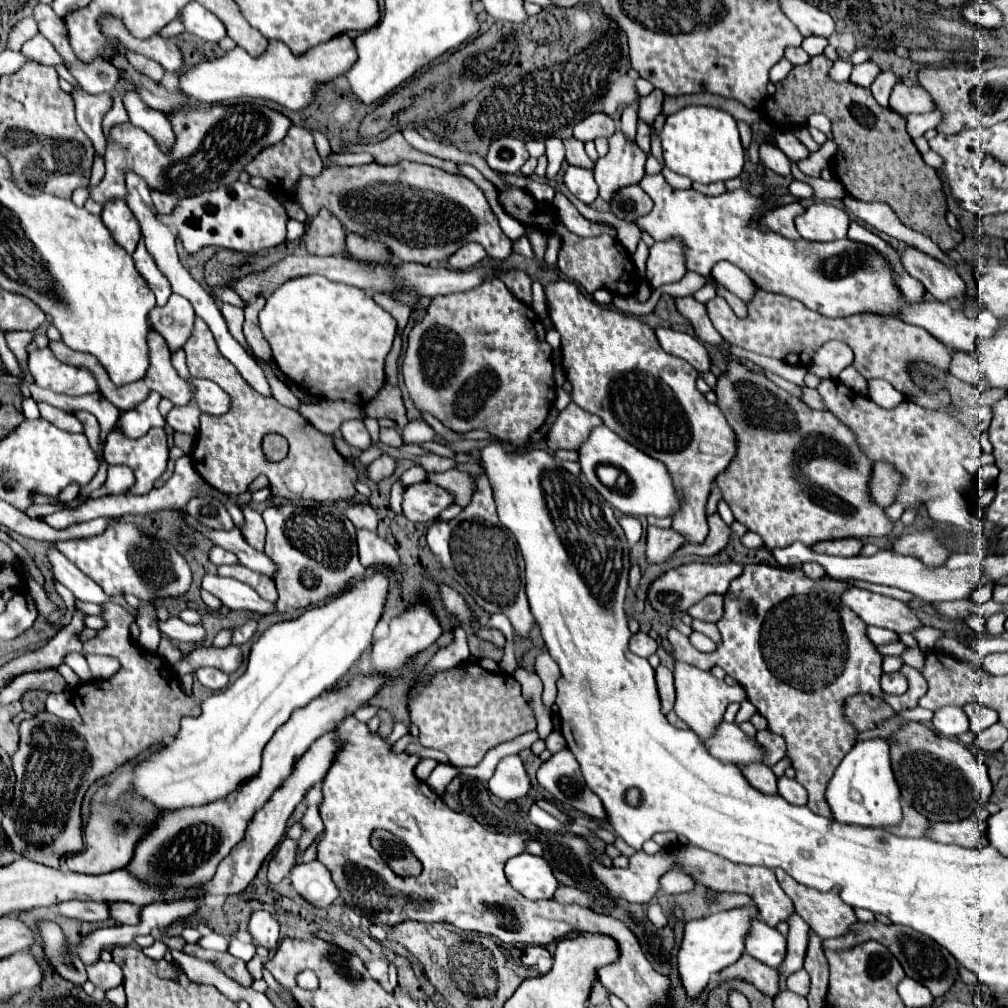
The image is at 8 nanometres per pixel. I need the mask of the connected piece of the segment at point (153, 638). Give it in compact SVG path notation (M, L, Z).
M113 521L105 533L95 535L95 537L85 537L85 539L71 539L71 541L57 541L57 549L71 561L75 563L85 575L89 575L95 583L103 587L107 595L117 595L117 593L133 593L137 595L143 605L139 607L139 627L141 635L137 643L149 651L155 653L159 647L159 627L157 627L157 617L155 617L155 599L163 599L169 595L183 595L189 589L191 583L191 569L183 555L175 551L165 541L151 539L143 535L135 525L125 525L119 521Z

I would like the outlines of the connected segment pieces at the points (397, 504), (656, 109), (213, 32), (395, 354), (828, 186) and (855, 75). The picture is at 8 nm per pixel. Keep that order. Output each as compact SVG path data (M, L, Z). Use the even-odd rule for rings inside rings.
M399 481L391 487L391 509L393 509L393 513L397 513L397 515L401 515L401 513L403 513L403 511L401 511L403 491L405 491L405 487L403 487Z
M659 89L649 93L647 97L639 97L637 99L637 117L643 123L651 125L655 121L655 117L661 113L661 99L663 99L663 93Z
M189 1L181 9L181 23L187 33L199 35L199 39L203 41L217 43L221 37L227 35L223 23L197 1Z
M397 335L395 343L393 343L393 349L387 355L387 363L385 363L387 383L391 383L391 385L397 385L397 359L399 359L399 353L401 353L401 337Z
M791 161L791 171L793 171L793 177L799 179L799 181L805 181L809 183L813 189L815 189L815 199L841 199L845 193L843 193L843 185L837 183L837 181L825 181L821 177L809 177L805 173L799 171L797 163Z
M867 61L867 63L861 63L861 65L855 65L853 67L853 73L851 73L851 81L861 85L861 87L871 87L871 83L875 81L875 77L881 73L881 69Z

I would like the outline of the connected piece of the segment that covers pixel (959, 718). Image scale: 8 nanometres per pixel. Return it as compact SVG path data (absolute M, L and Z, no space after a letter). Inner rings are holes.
M945 707L945 709L935 711L933 725L935 725L937 733L941 733L945 737L957 737L957 735L963 735L965 731L969 731L969 719L963 713L963 709L957 709L957 707Z

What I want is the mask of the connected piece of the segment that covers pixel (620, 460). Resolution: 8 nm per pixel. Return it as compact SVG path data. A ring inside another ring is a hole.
M601 425L597 429L591 431L589 439L581 445L579 449L579 465L581 465L581 471L585 473L587 481L617 509L621 511L623 515L631 515L631 517L675 517L679 507L681 507L681 501L679 501L679 495L677 495L677 489L673 485L673 479L667 471L667 467L645 455L641 449L633 447L631 443L627 443L625 439L621 439L617 433L613 433L609 427ZM599 465L613 465L613 467L619 467L627 473L629 477L629 491L621 493L621 491L611 491L609 487L601 485L601 481L597 479L597 467Z

